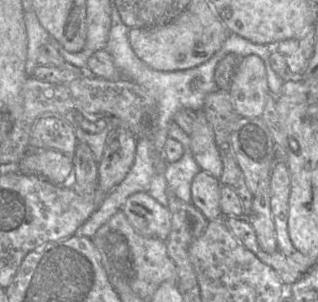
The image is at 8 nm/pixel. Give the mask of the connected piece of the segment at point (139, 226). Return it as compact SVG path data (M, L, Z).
M147 192L133 194L122 206L131 226L144 237L166 241L172 225L168 207L156 201Z

